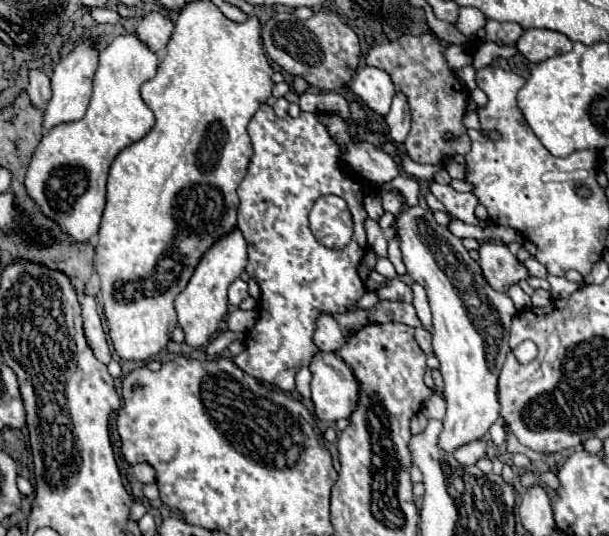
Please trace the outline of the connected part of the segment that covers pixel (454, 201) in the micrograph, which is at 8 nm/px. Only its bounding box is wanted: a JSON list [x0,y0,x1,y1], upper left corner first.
[429,182,489,228]

